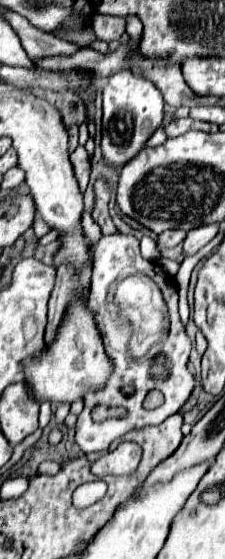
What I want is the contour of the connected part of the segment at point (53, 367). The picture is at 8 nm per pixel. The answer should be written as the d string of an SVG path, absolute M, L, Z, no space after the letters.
M81 299L73 301L67 309L67 317L59 327L57 339L51 347L41 351L41 357L27 361L27 381L33 389L35 399L47 399L57 403L73 403L83 397L83 391L89 387L103 385L111 373L111 361L107 359L101 343L101 335L97 333L97 325L93 315L89 313L87 303Z

